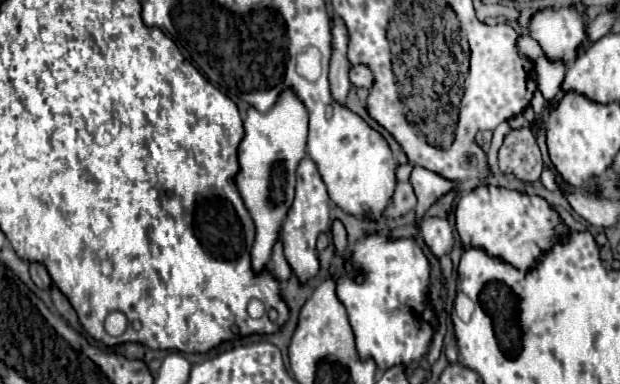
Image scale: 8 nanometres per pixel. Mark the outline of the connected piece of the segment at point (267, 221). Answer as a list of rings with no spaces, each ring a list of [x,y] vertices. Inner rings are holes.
[[[291,90],[283,92],[277,104],[265,114],[249,108],[245,138],[239,144],[239,174],[235,182],[257,228],[255,244],[251,248],[251,266],[255,274],[261,274],[269,266],[273,246],[281,236],[283,222],[295,198],[295,170],[305,156],[305,142],[307,110]]]

